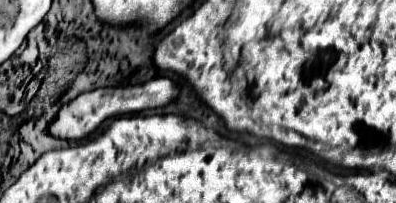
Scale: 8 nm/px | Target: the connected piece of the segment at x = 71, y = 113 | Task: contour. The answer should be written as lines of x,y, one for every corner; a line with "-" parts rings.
165,76
147,80
143,84
125,86
125,88
99,88
99,90
93,90
93,92
85,92
85,94
77,96
75,100
71,100
69,104
61,106
57,118
49,126
49,132
55,138
81,140
87,134
91,134
107,118
131,114
131,112
141,112
141,110
149,110
149,108
161,108
161,106
169,104
171,100
175,100
177,96
179,96
179,86
173,84
173,80
165,78

